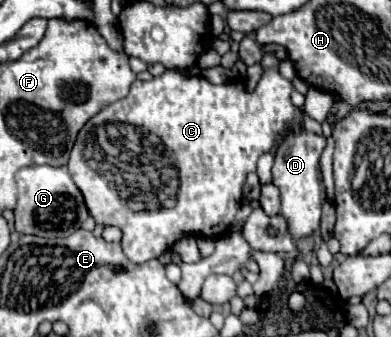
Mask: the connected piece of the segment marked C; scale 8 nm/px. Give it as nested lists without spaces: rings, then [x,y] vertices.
[[[264,52],[260,64],[262,78],[252,94],[246,92],[242,80],[216,86],[204,76],[186,76],[182,70],[166,70],[148,82],[136,80],[124,100],[100,110],[80,130],[68,172],[84,194],[90,216],[98,224],[122,228],[122,246],[132,262],[142,264],[160,256],[182,236],[220,240],[230,232],[242,202],[246,174],[256,170],[258,156],[272,150],[276,136],[288,128],[296,112],[290,102],[292,84],[278,72],[280,58],[274,52]]]

